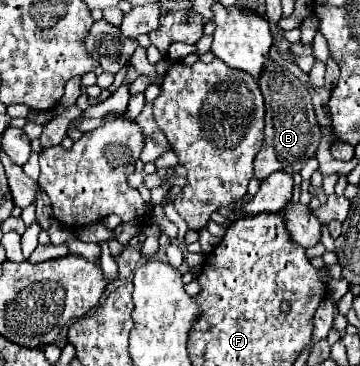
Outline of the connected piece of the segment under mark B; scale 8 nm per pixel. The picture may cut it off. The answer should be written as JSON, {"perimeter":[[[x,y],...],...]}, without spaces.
{"perimeter":[[[269,60],[265,74],[261,74],[259,78],[259,88],[265,98],[267,116],[265,116],[265,142],[263,142],[265,146],[253,160],[253,178],[261,182],[277,170],[297,174],[305,166],[305,162],[315,154],[323,134],[313,112],[311,94],[299,82],[297,76],[287,74],[273,60]]]}

